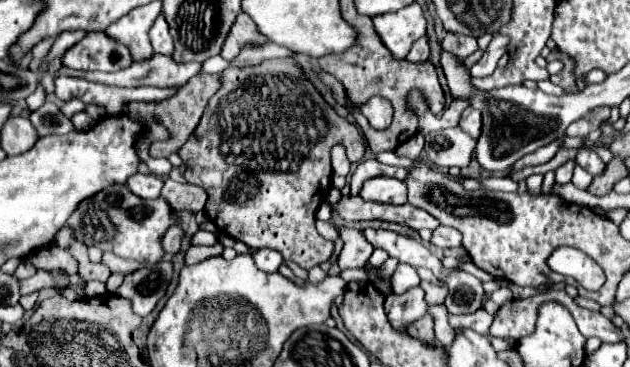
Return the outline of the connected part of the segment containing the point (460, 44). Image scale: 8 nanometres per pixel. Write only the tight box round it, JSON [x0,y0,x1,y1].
[441,33,477,59]

